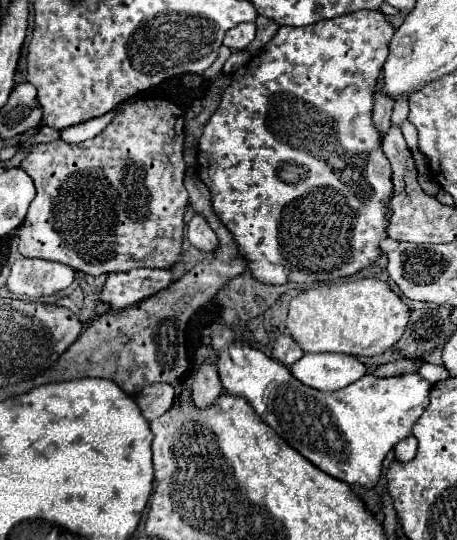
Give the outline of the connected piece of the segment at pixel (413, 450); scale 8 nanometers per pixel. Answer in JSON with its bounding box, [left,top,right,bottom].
[395,436,417,462]

